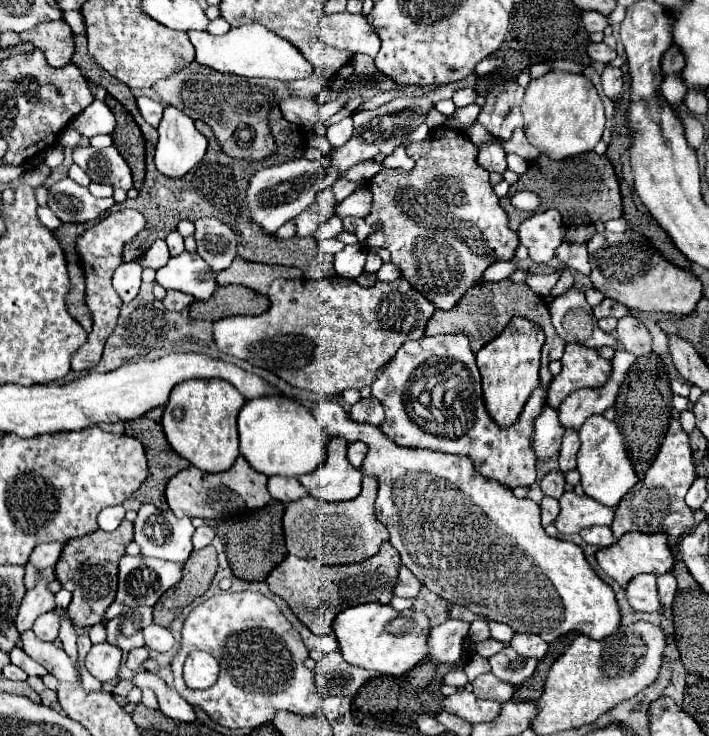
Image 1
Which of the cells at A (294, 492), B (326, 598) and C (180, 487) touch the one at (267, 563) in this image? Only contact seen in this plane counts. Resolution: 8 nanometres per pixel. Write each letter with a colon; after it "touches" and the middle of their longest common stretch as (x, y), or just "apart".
A: touches (278, 500)
B: touches (274, 567)
C: touches (241, 515)

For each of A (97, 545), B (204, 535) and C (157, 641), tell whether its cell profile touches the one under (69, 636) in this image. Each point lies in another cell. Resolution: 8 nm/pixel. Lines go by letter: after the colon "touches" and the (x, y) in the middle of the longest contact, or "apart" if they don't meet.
A: touches (70, 620)
B: apart
C: apart

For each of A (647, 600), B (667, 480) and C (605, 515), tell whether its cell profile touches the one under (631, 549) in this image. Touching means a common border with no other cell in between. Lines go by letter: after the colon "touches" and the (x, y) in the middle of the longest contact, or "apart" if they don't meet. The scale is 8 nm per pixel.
A: touches (639, 574)
B: touches (646, 533)
C: apart

